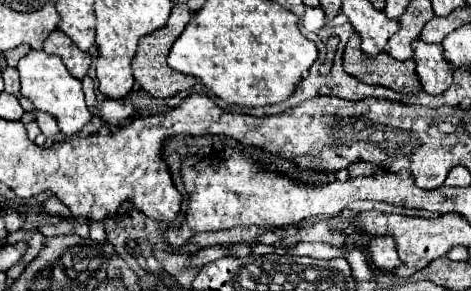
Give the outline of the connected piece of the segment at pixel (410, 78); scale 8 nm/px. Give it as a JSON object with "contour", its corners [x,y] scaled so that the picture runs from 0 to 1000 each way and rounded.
{"contour":[[[752,113],[730,168],[730,244],[781,292],[811,292],[862,326],[887,320],[896,299],[879,244],[879,210],[845,210],[824,182],[781,196],[764,168],[764,120]]]}

